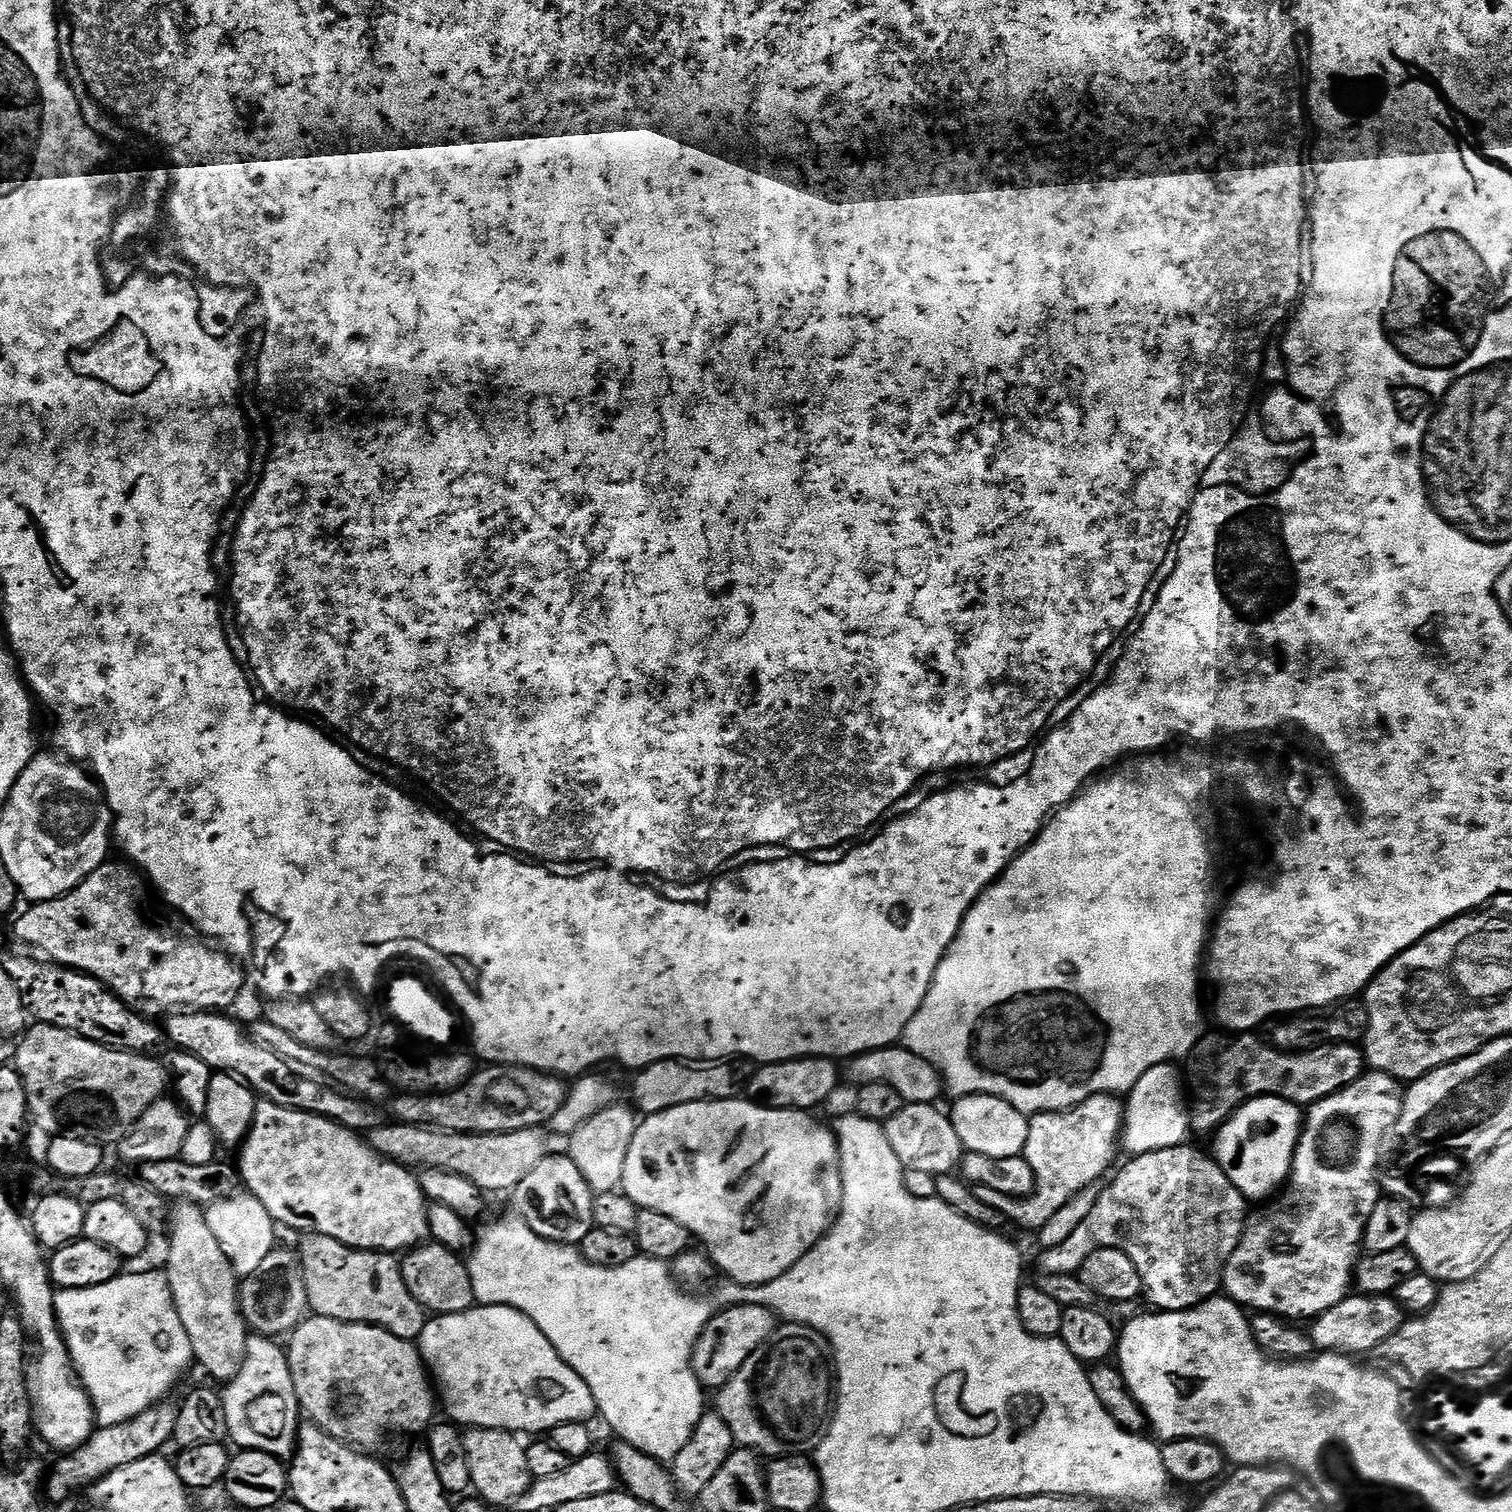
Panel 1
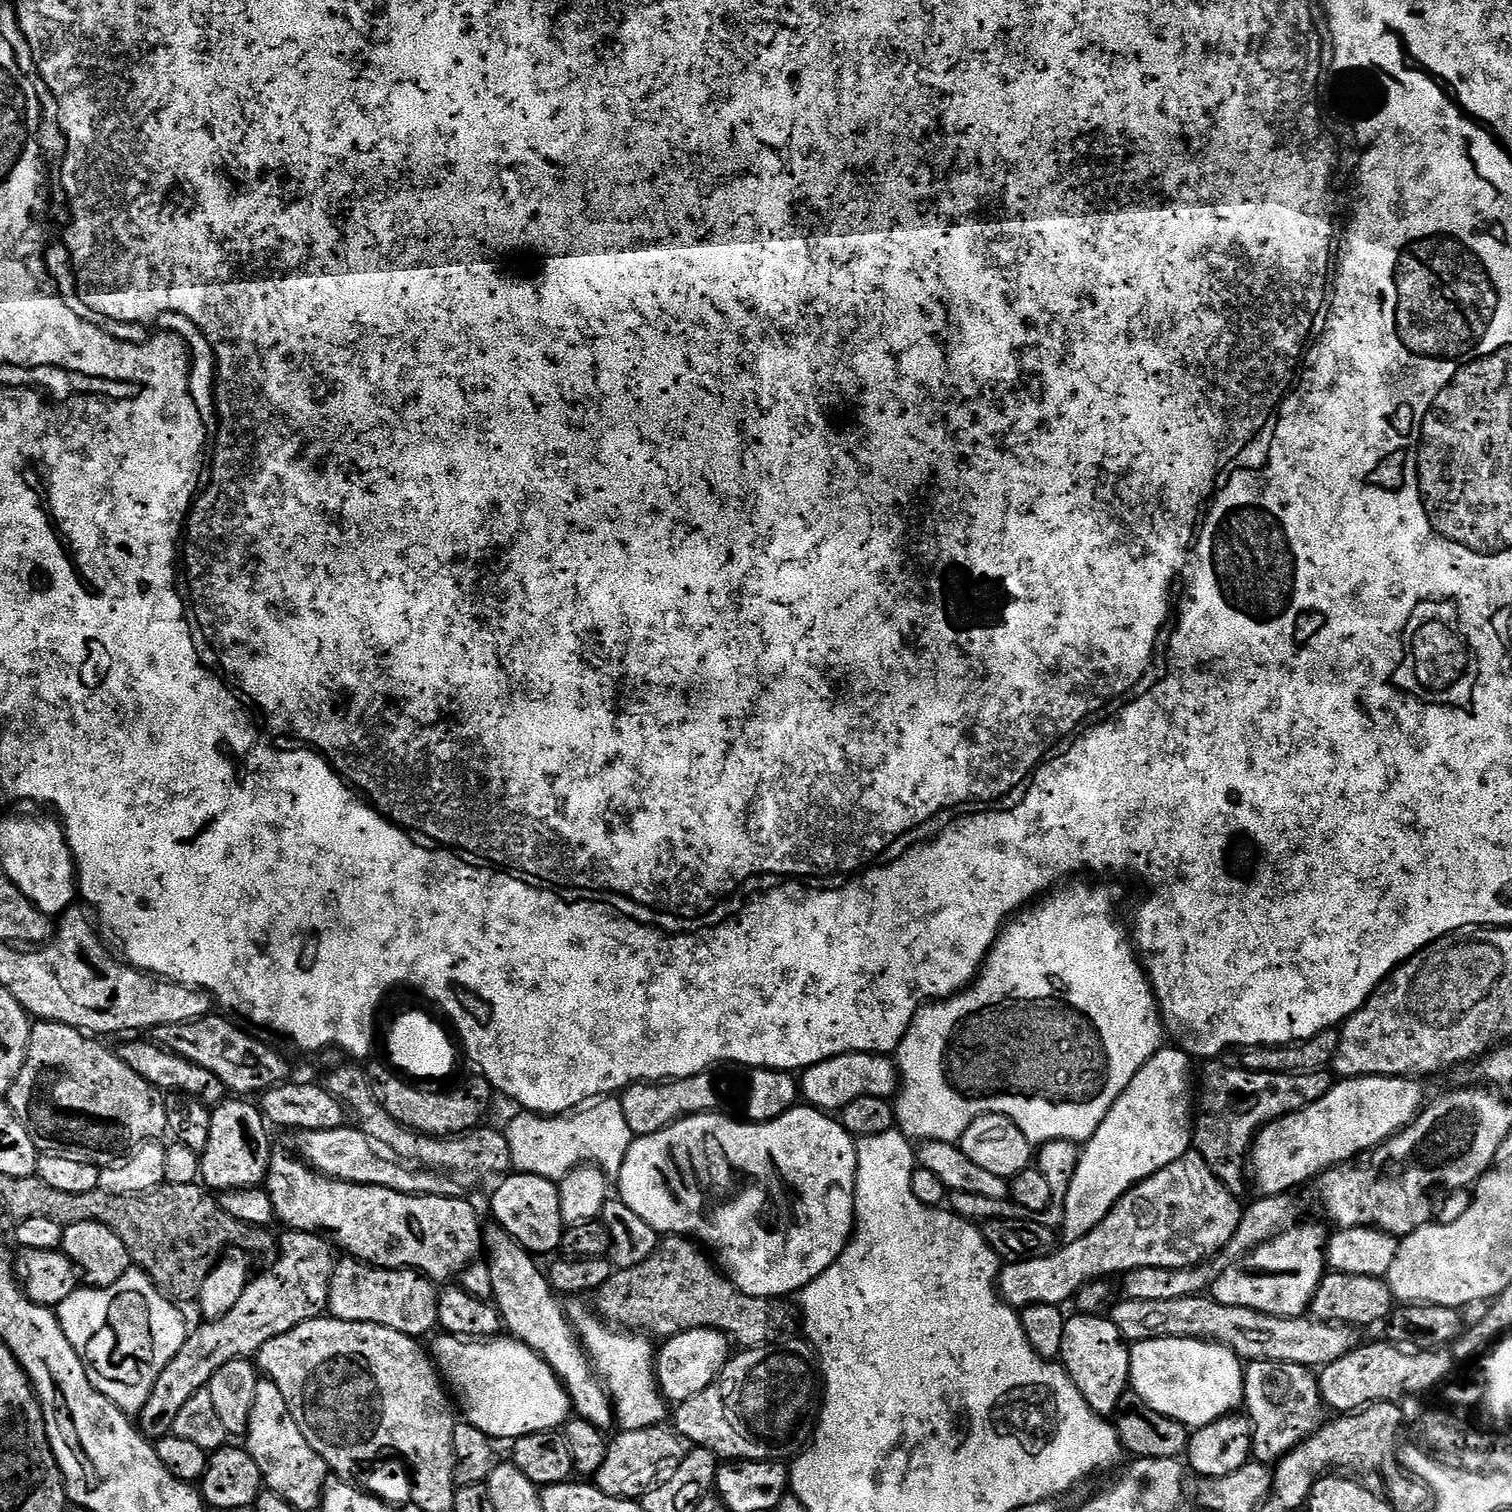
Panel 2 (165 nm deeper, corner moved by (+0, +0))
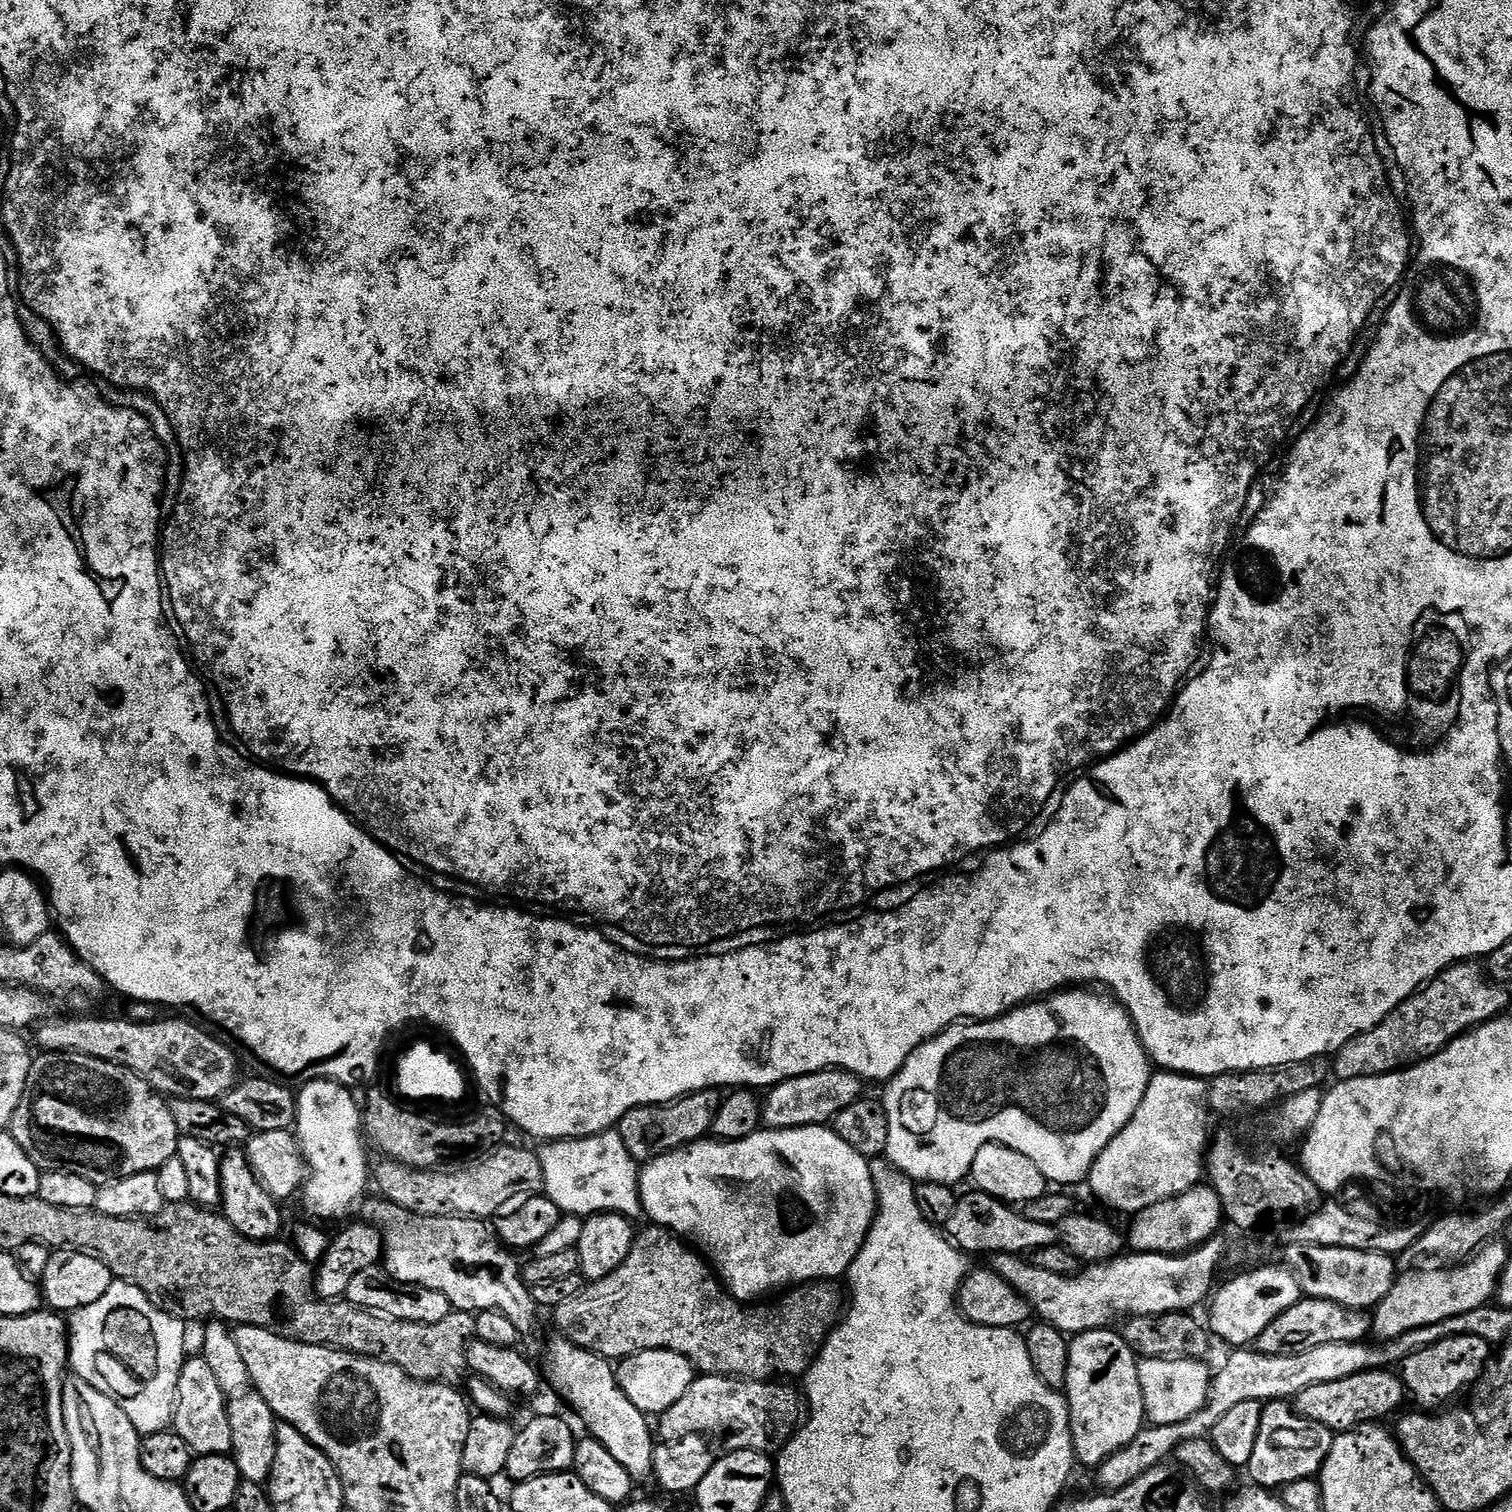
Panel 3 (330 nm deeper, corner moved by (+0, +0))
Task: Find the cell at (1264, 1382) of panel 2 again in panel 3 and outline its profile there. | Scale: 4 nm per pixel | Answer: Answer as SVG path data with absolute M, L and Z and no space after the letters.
M1267 1401L1262 1410L1262 1426L1258 1426L1258 1442L1254 1442L1254 1454L1250 1454L1250 1462L1246 1465L1247 1479L1258 1485L1259 1488L1283 1490L1290 1482L1319 1477L1320 1467L1330 1454L1333 1439L1334 1433L1331 1428L1322 1426L1313 1420L1304 1419L1289 1401Z

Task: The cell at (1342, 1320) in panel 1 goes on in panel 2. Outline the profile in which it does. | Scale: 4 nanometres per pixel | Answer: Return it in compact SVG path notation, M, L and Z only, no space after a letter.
M1208 1294L1170 1298L1170 1302L1142 1302L1127 1298L1118 1300L1111 1305L1110 1319L1114 1326L1118 1326L1122 1338L1129 1345L1158 1338L1207 1340L1224 1344L1244 1362L1290 1362L1320 1370L1330 1362L1338 1362L1338 1358L1345 1356L1358 1344L1357 1333L1343 1324L1323 1324L1307 1315L1271 1316L1242 1306L1222 1306Z

